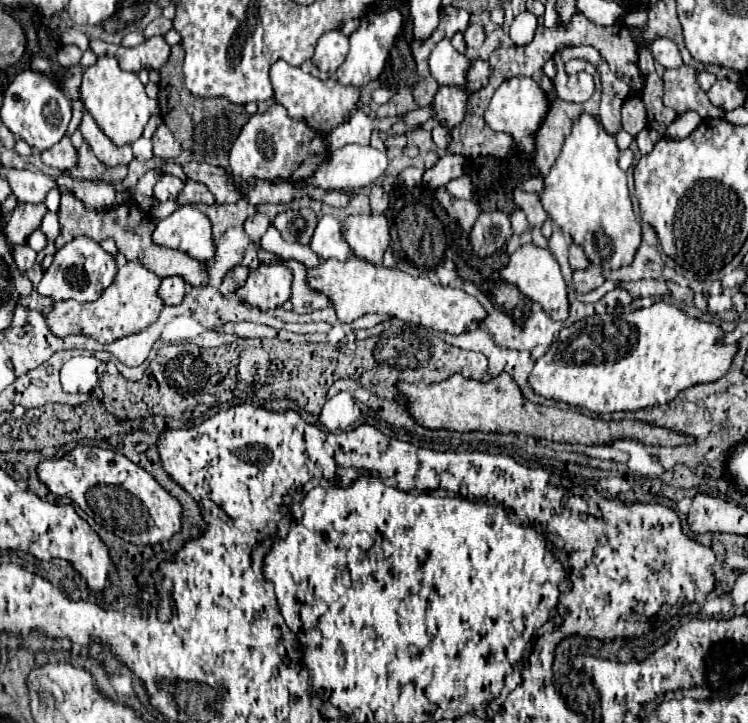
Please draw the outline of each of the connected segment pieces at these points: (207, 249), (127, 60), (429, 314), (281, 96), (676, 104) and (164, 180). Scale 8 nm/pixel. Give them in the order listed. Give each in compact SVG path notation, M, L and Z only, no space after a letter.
M180 206L170 218L158 220L152 242L180 250L198 262L214 260L214 240L210 220L194 206Z
M152 36L134 48L122 48L118 44L90 40L90 48L96 56L114 56L120 68L128 72L138 72L142 68L160 70L170 56L170 46L162 36Z
M356 256L346 262L320 260L318 266L308 268L306 284L330 298L340 322L354 322L364 314L384 312L398 320L422 324L438 332L462 334L472 322L480 322L486 316L480 302L474 296L468 296L462 288L432 284L428 278L414 278L398 268L374 266Z
M278 60L278 62L272 64L270 82L272 82L272 88L274 88L274 100L288 110L290 118L318 122L320 124L318 130L324 132L324 134L328 134L330 130L340 126L346 120L346 116L350 116L350 112L356 108L356 102L360 98L358 88L342 86L334 78L320 80L320 78L312 76L310 72L306 72L302 68L290 66L284 60Z
M686 64L674 70L664 70L664 104L678 114L694 110L702 118L724 118L724 110L712 106L706 92L698 86L696 74L698 72Z
M162 174L162 178L158 180L158 184L154 186L154 196L158 202L166 202L166 200L176 200L178 194L182 192L184 182L172 174Z

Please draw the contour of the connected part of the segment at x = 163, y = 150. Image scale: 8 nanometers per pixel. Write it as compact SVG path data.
M162 124L162 126L156 130L152 142L154 142L154 156L158 156L158 158L162 158L162 160L174 160L174 158L180 156L180 152L182 152L180 144L174 140L174 136L172 136L172 132L166 128L166 124Z

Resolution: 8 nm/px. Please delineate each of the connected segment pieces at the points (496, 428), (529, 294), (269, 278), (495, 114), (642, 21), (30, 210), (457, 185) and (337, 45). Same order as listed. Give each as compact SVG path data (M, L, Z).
M502 372L488 382L478 382L454 374L436 384L408 384L398 382L398 392L406 400L406 410L424 428L430 430L456 430L456 432L500 432L500 434L526 434L550 442L568 444L606 444L616 438L636 438L642 444L652 446L680 446L694 444L694 438L682 436L678 432L650 426L638 420L600 420L574 410L560 410L556 406L538 406L526 400L512 378Z
M524 244L520 246L508 260L508 264L500 270L502 280L508 284L514 284L528 300L538 302L542 310L552 318L552 320L566 320L568 318L568 292L566 292L566 282L560 274L560 266L556 258L550 254L550 250L538 248L534 244Z
M260 264L256 270L248 274L248 280L242 288L238 288L236 296L250 304L252 308L270 310L282 306L290 298L292 272L284 266L264 266Z
M514 76L510 80L504 80L498 86L498 90L494 92L494 96L490 100L490 106L484 112L484 120L494 132L510 134L514 138L516 156L530 160L534 156L532 150L534 150L536 134L538 134L548 110L550 110L550 100L542 92L542 88L528 76Z
M644 10L630 11L624 17L624 24L627 26L641 28L647 23L648 14Z
M18 204L8 220L6 226L6 242L10 248L24 244L26 238L40 226L44 214L46 214L46 206L40 204Z
M468 176L454 178L454 180L446 182L444 188L446 188L446 192L450 192L454 198L464 198L464 200L474 198L474 186L472 186L472 182L470 182Z
M332 30L318 38L318 44L310 62L318 70L334 74L336 68L344 62L346 52L348 52L348 36L344 36L340 30Z

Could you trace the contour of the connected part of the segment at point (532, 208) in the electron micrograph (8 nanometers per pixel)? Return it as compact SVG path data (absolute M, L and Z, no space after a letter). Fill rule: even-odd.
M514 188L512 196L514 196L516 208L520 208L526 214L530 226L540 228L544 224L544 220L546 220L546 210L542 208L538 194L530 194L530 192L524 192L520 188Z

